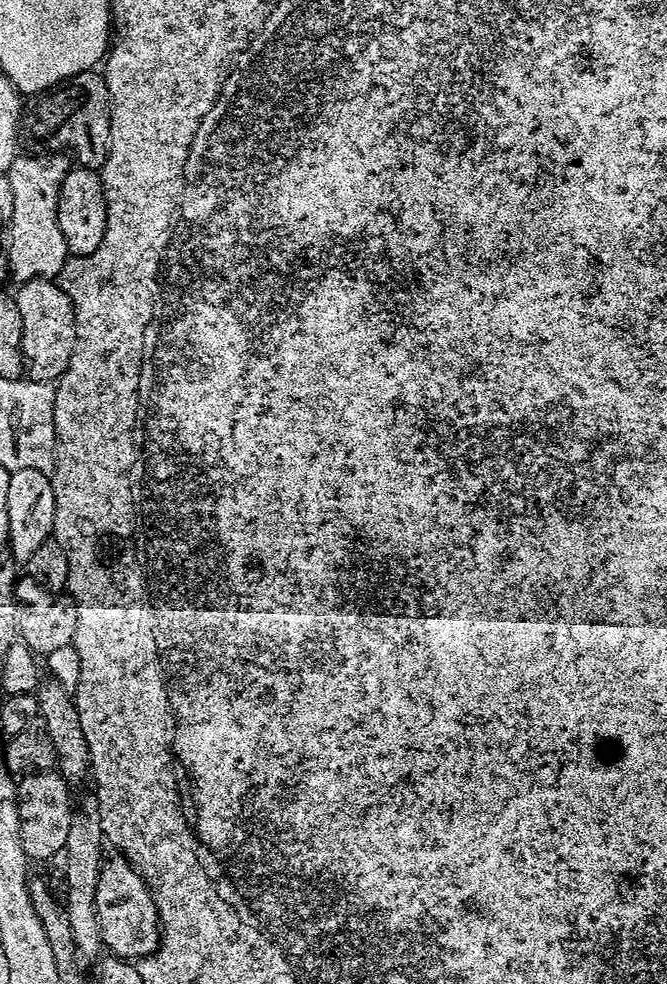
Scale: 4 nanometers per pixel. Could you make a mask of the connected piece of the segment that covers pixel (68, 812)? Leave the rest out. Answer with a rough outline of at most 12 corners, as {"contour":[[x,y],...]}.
{"contour":[[56,770],[19,781],[29,861],[64,852],[74,815]]}

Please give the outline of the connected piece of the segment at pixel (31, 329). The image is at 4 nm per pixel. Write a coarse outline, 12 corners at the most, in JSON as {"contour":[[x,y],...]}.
{"contour":[[55,279],[15,289],[29,381],[56,382],[76,319]]}

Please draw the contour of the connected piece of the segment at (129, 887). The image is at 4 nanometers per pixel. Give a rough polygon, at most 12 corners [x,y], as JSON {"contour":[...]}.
{"contour":[[103,861],[96,913],[109,953],[136,962],[162,929],[148,883]]}

